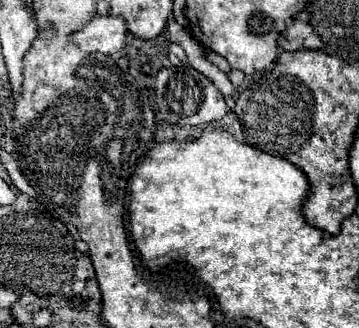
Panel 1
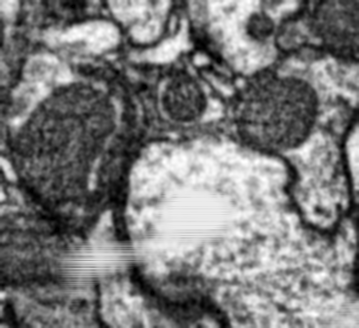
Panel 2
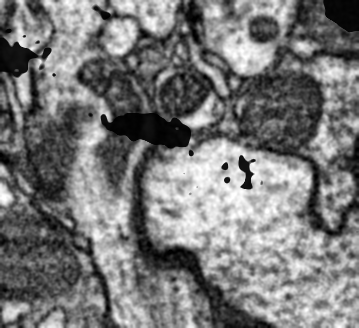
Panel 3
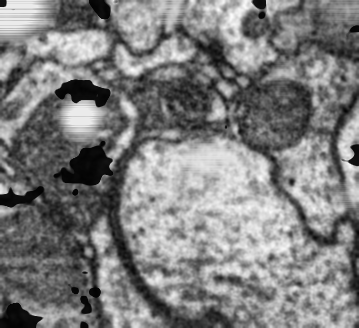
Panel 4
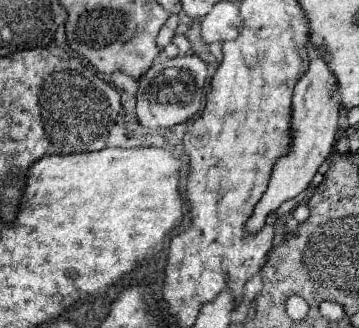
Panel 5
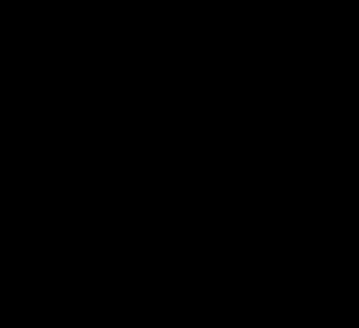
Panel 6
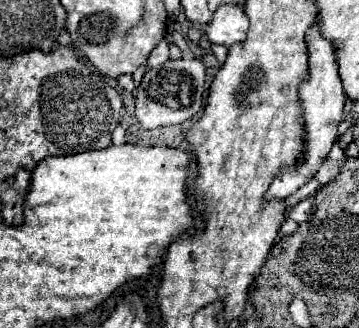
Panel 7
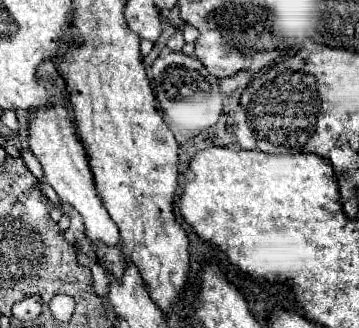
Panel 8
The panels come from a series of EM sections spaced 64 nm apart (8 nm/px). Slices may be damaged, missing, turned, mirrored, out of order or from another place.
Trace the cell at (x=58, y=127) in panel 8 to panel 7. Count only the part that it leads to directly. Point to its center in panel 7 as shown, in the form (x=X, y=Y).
(x=322, y=98)

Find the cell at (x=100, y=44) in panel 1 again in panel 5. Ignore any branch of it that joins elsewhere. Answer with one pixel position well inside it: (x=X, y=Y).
(x=222, y=24)

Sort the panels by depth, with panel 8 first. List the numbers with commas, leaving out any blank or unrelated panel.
8, 5, 7, 3, 1, 2, 4

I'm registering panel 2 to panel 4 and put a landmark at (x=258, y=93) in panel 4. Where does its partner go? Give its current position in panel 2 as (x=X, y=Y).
(x=259, y=94)

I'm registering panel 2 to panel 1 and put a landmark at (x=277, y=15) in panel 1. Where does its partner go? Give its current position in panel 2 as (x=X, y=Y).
(x=279, y=19)

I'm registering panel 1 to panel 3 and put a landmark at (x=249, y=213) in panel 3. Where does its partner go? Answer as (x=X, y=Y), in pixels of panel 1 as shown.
(x=249, y=210)

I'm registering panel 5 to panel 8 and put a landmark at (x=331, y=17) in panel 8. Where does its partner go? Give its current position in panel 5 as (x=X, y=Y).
(x=27, y=17)

